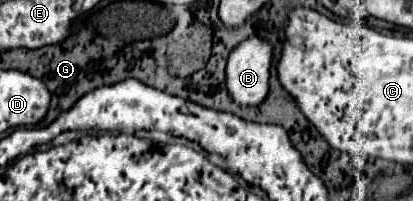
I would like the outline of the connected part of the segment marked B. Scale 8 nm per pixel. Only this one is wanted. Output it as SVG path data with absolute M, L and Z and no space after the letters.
M249 37L231 51L225 85L233 103L255 107L265 101L269 91L271 53L271 43L259 37Z

